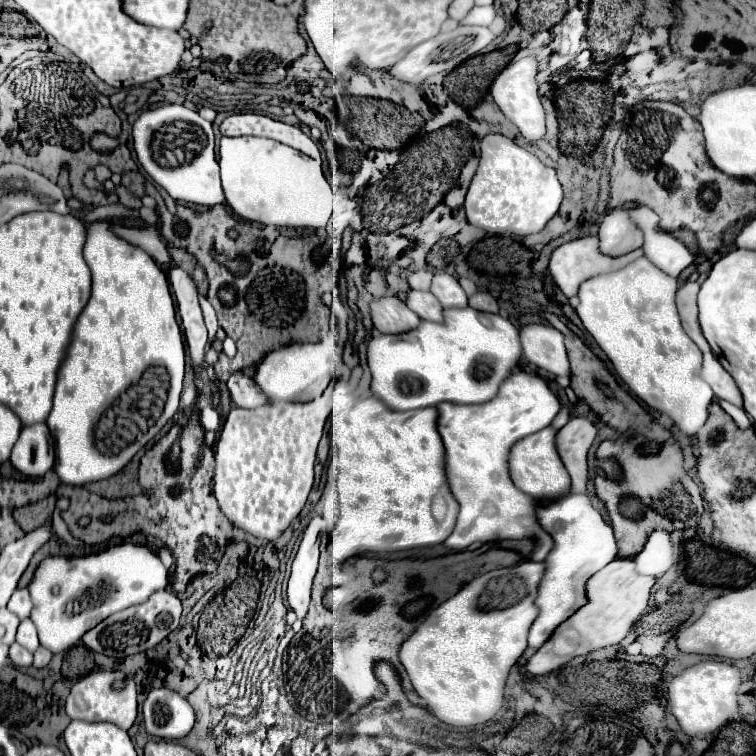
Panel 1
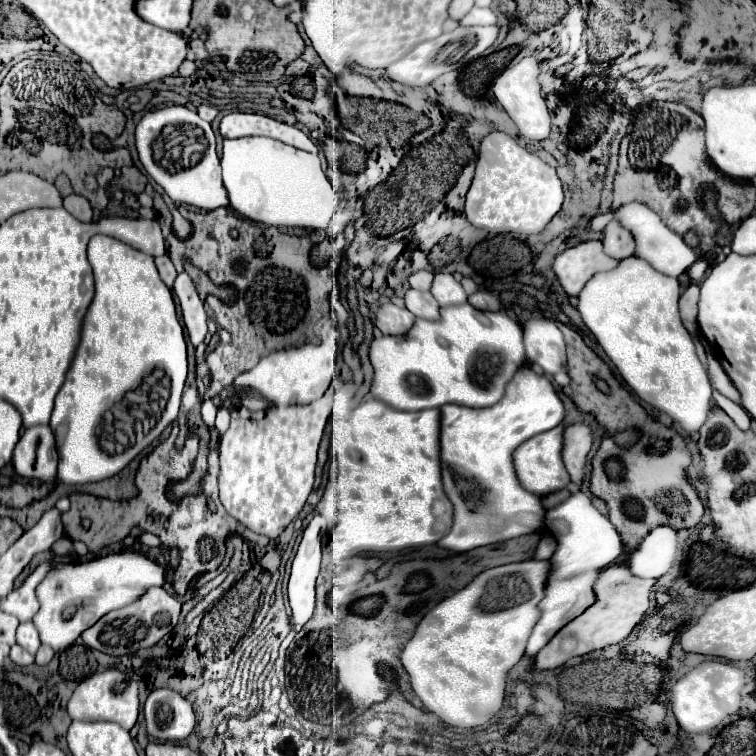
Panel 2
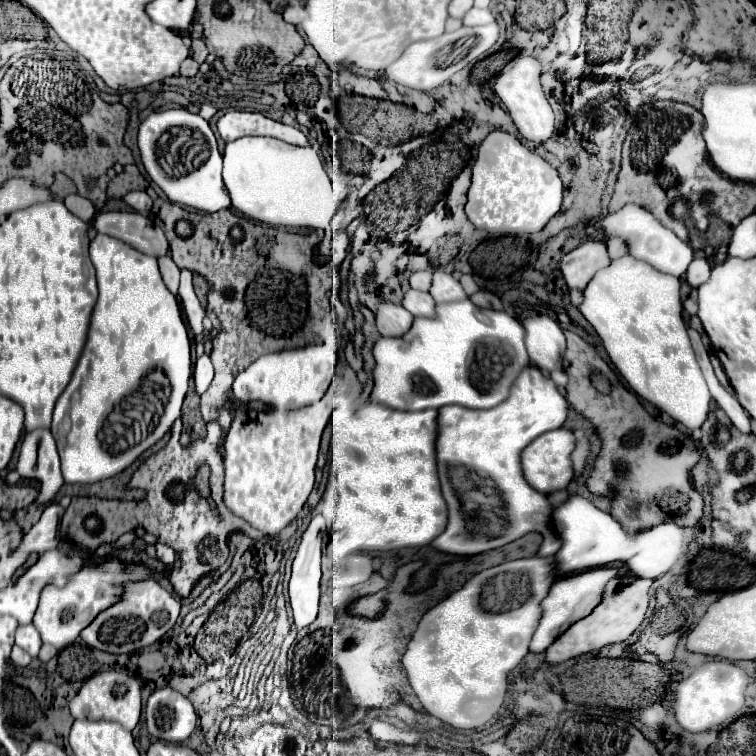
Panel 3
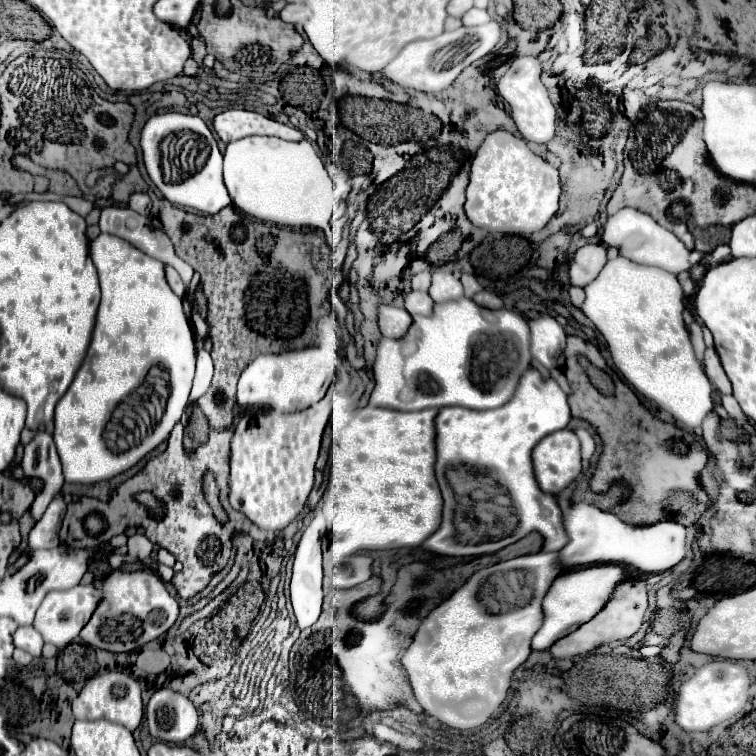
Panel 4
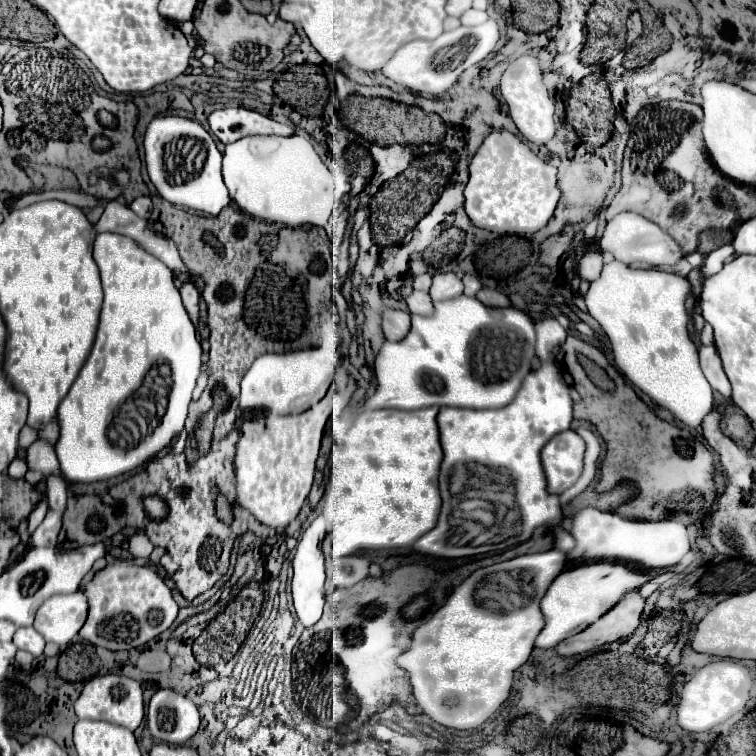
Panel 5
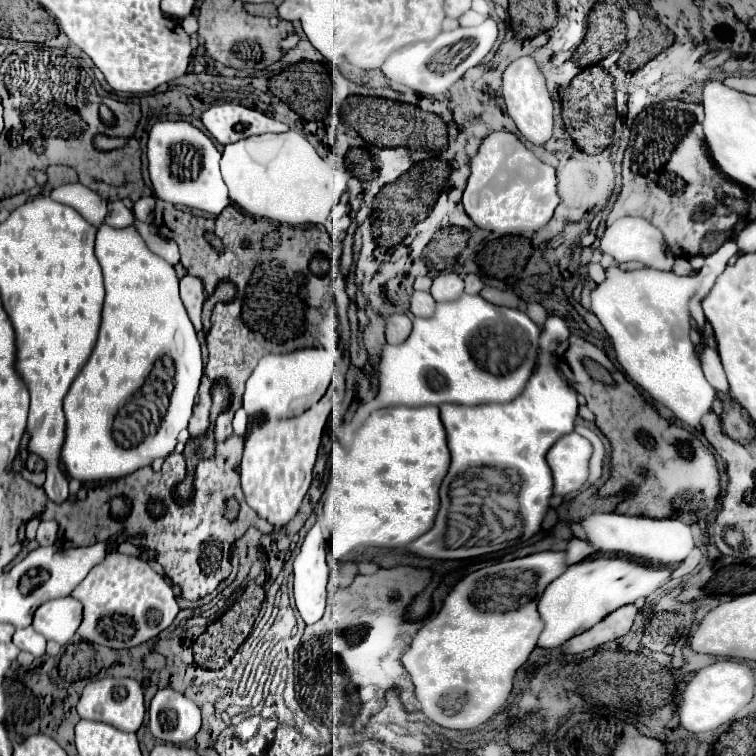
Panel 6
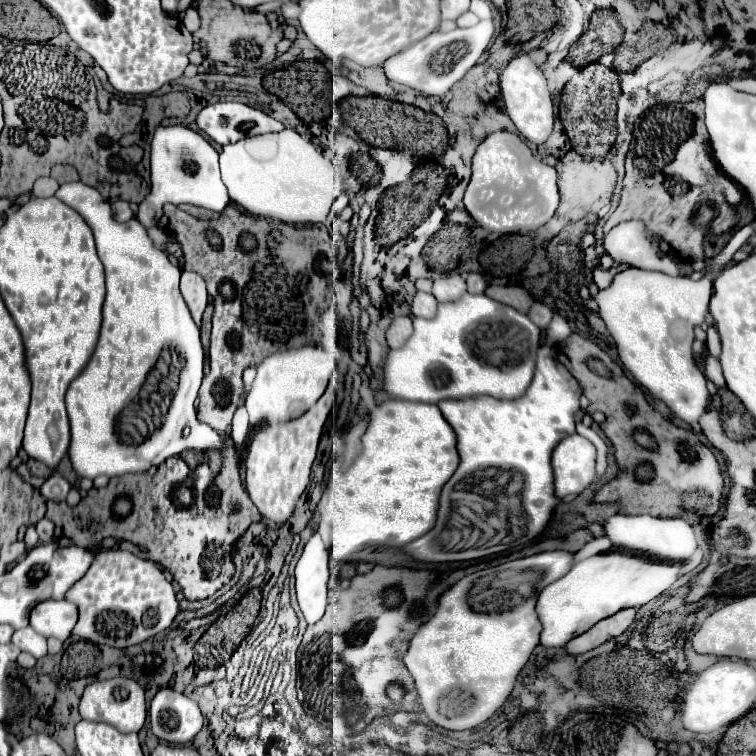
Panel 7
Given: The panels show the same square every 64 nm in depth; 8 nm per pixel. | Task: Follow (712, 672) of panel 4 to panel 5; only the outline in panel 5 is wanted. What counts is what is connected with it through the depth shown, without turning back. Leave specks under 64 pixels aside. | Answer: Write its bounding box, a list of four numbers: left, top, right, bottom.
[678,660,752,732]

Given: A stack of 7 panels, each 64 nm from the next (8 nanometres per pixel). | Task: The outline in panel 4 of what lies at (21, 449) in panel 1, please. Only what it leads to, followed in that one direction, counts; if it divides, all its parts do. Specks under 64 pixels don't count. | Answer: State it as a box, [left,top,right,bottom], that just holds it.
[22,430,64,520]

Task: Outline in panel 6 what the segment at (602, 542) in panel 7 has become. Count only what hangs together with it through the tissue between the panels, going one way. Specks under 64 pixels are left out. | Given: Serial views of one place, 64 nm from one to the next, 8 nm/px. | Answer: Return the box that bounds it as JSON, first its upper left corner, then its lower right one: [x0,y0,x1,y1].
[566,538,592,564]

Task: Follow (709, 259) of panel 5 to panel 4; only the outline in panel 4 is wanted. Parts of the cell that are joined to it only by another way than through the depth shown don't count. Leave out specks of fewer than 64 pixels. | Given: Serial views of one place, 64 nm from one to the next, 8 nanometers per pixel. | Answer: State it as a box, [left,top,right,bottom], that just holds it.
[709,244,731,268]

